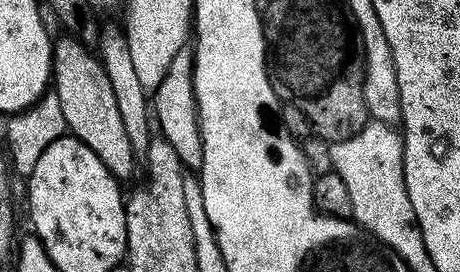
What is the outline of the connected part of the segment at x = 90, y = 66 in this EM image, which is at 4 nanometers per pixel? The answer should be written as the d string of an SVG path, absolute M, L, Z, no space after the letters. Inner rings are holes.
M74 37L54 40L51 49L51 78L53 92L61 103L61 110L67 122L67 131L81 140L120 181L126 181L135 171L136 157L129 145L121 113L117 110L117 97L113 85L105 73L103 63L93 54L92 48L79 43Z

